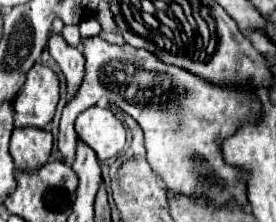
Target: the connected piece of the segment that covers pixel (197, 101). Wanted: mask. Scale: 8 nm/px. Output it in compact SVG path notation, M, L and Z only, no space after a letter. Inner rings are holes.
M90 37L82 39L84 47L84 57L86 57L86 77L82 79L82 85L78 87L78 93L66 103L62 119L60 119L60 135L58 135L58 149L64 155L64 159L70 163L76 153L76 131L74 131L74 121L76 117L86 111L88 107L96 105L100 97L108 99L110 103L118 103L122 111L126 111L134 121L142 127L144 131L144 141L146 141L146 151L148 151L148 163L154 169L154 173L160 177L166 189L172 189L176 193L186 193L186 197L210 197L210 201L222 205L222 201L236 199L238 203L246 203L246 185L238 179L238 169L232 169L230 165L224 163L220 143L224 137L230 137L234 129L238 129L246 121L254 121L260 113L258 101L250 97L248 91L234 89L234 87L216 87L206 83L200 77L192 77L192 73L166 65L158 61L152 53L144 49L136 49L132 45L112 45L100 37Z

